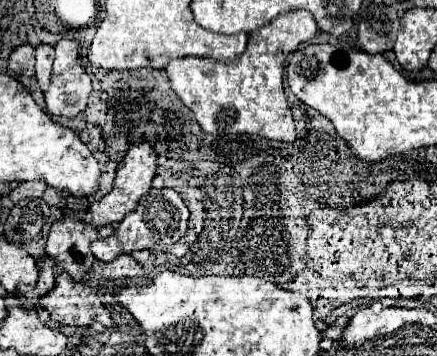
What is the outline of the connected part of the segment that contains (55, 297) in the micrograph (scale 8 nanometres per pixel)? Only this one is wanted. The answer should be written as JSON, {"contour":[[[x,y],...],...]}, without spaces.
{"contour":[[[60,273],[54,289],[40,297],[38,303],[48,309],[52,321],[60,325],[88,327],[92,321],[98,321],[104,327],[116,327],[108,309],[100,303],[96,289],[74,281],[68,273]]]}

